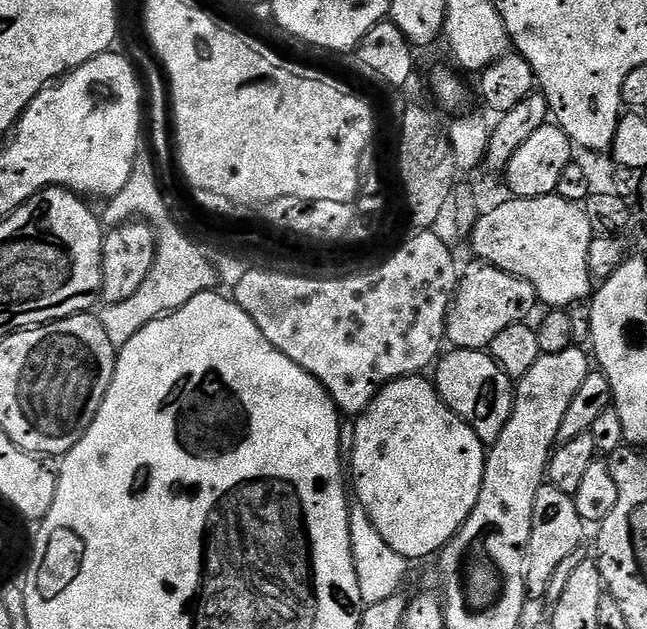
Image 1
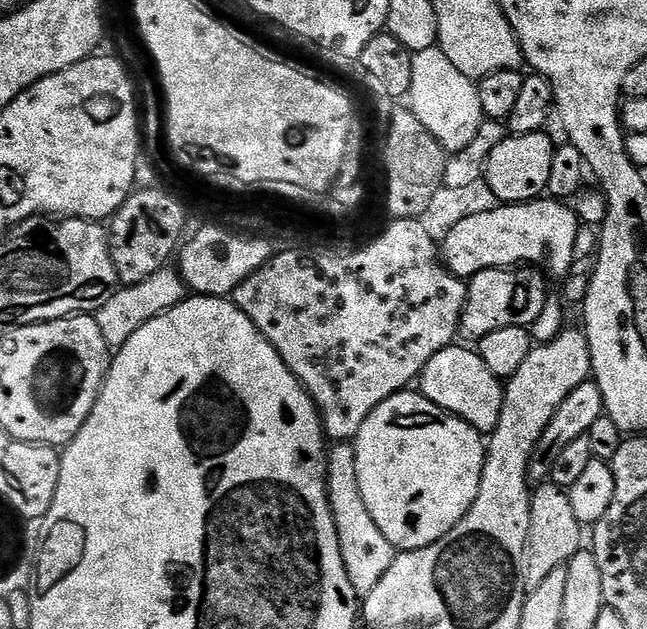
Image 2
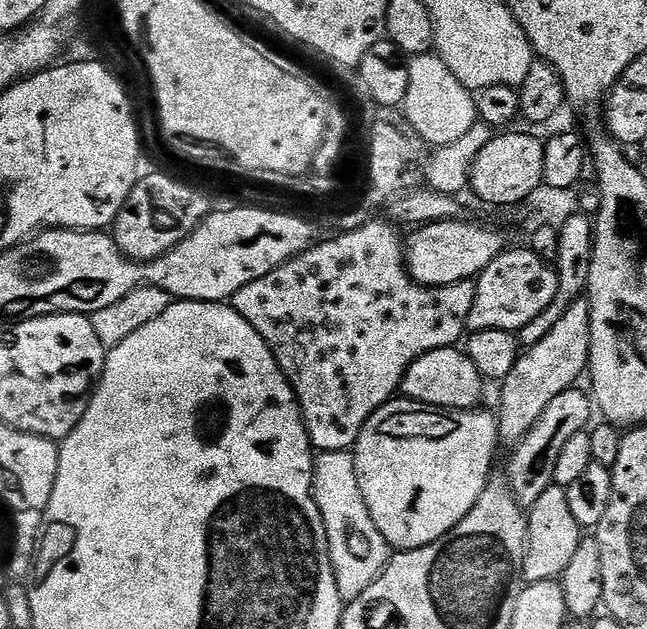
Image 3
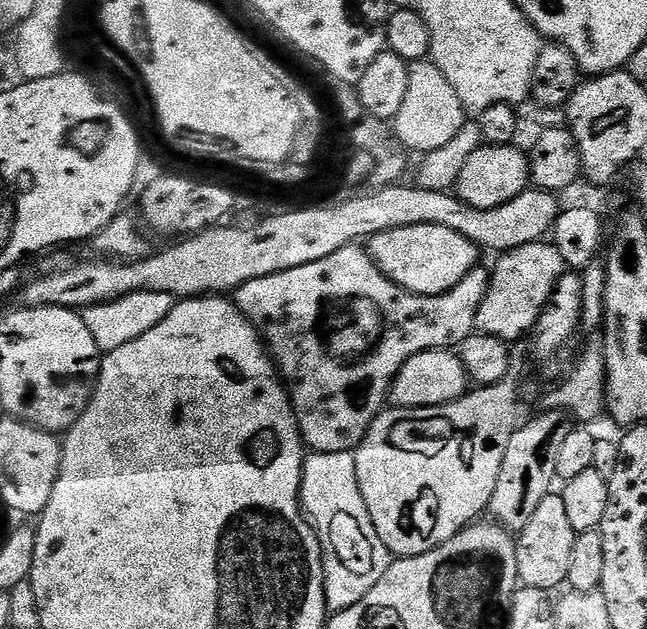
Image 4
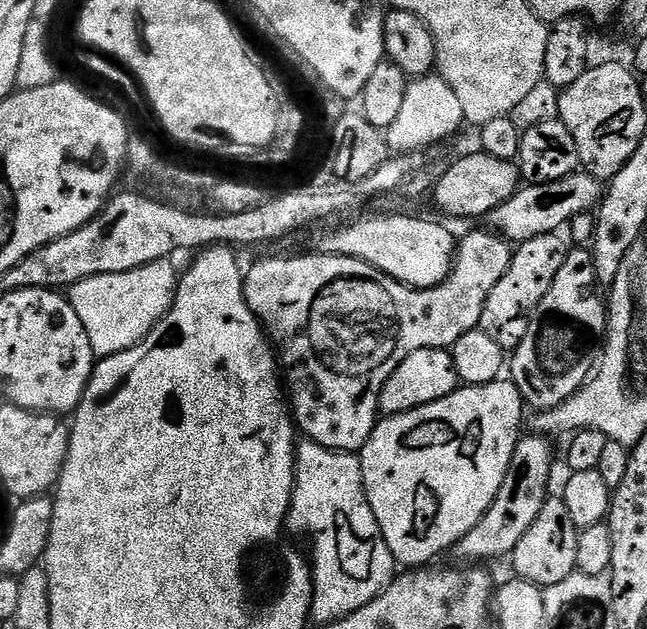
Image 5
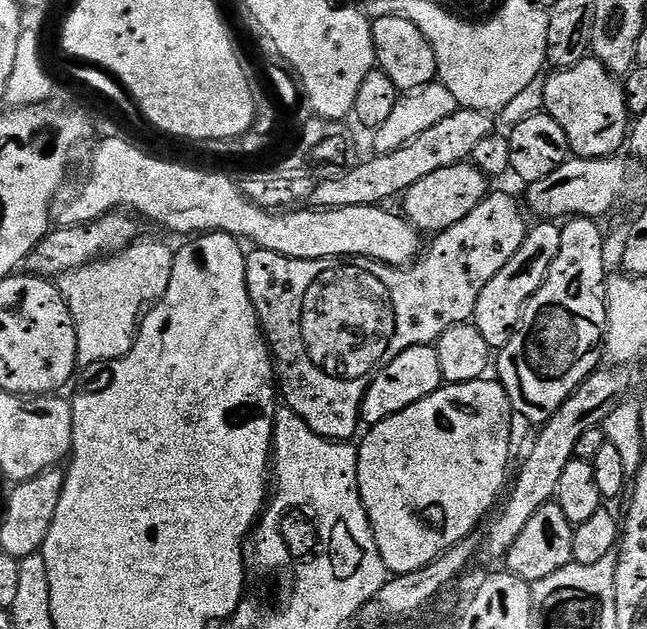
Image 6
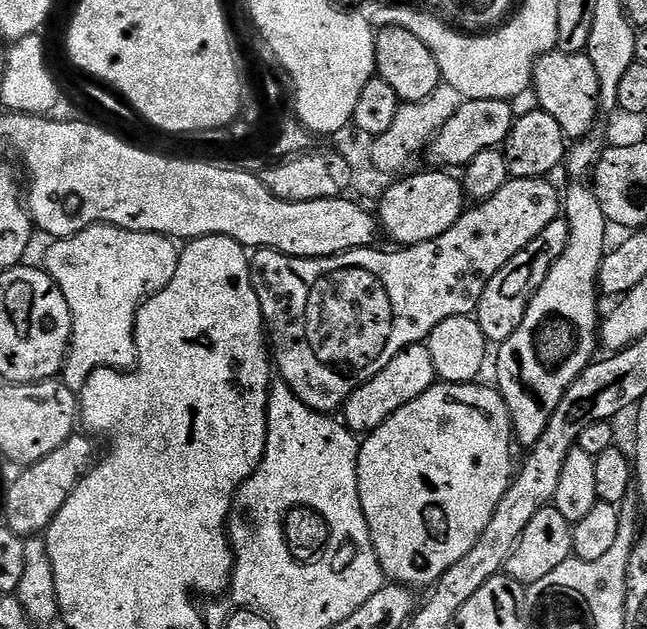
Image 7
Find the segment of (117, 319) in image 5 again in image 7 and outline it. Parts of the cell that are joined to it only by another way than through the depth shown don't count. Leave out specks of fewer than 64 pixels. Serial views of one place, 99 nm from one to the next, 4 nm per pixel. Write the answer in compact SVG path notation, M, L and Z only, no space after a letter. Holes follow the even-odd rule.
M93 224L92 227L82 230L78 234L67 238L56 238L51 241L48 253L42 261L52 281L60 287L62 294L66 298L66 306L70 306L72 315L72 341L68 344L68 354L64 357L64 367L62 369L62 379L67 388L79 390L84 387L86 378L99 368L118 368L121 370L131 370L136 366L136 314L140 311L140 305L144 303L146 297L154 292L161 292L174 278L174 270L180 261L180 254L177 245L169 237L159 236L157 232L131 232L125 228L115 228L113 224Z

